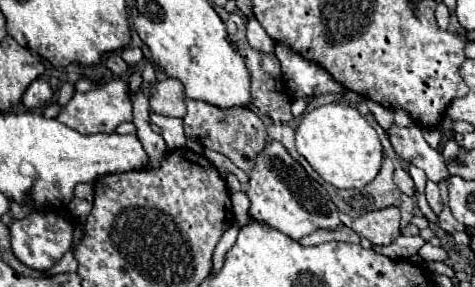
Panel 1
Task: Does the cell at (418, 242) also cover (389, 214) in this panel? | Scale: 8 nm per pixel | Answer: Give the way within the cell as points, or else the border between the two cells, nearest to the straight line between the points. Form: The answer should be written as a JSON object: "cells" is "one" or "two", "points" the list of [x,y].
{"cells":"two","points":[[362,237],[371,241],[373,246],[388,246],[391,245],[402,234]]}

